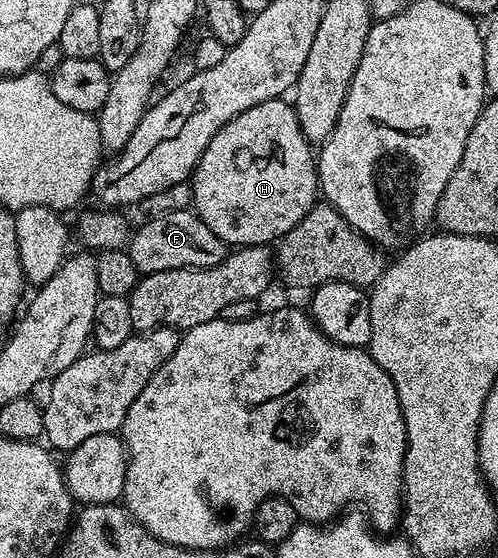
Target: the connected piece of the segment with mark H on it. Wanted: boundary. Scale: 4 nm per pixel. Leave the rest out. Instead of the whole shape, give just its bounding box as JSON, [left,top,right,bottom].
[191,100,319,247]

